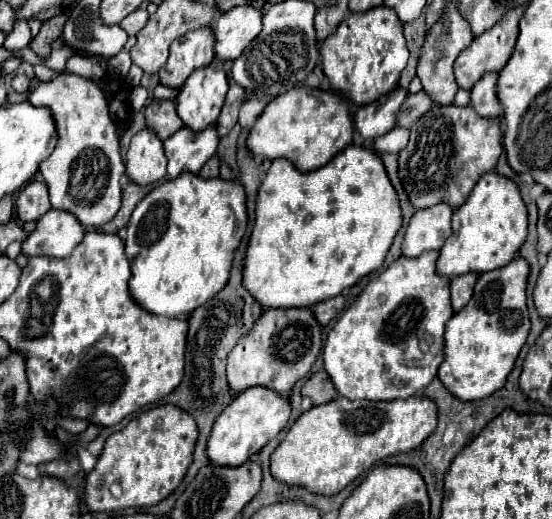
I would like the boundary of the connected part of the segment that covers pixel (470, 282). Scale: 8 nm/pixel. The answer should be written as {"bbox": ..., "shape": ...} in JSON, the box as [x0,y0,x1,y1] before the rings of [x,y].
{"bbox":[450,275,478,311],"shape":[[[460,275],[460,279],[450,279],[454,311],[460,311],[470,301],[476,279],[478,279],[478,275]]]}

